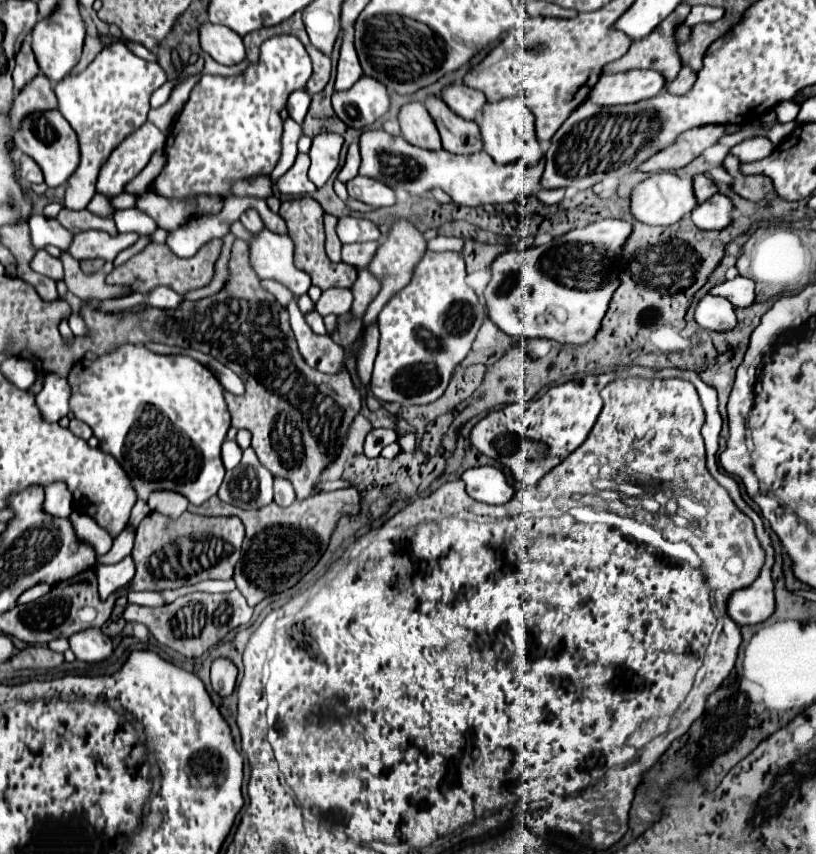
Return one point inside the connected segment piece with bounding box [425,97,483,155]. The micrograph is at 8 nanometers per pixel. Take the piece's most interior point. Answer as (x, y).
(460, 137)

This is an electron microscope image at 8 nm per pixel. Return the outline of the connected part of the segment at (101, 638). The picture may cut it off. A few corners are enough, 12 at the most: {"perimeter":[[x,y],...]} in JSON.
{"perimeter":[[99,629],[69,637],[77,659],[99,663],[113,653],[113,643]]}

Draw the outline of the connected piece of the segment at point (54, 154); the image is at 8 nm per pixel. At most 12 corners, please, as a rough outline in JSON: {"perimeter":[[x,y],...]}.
{"perimeter":[[59,111],[27,117],[15,147],[49,187],[81,161],[79,139]]}

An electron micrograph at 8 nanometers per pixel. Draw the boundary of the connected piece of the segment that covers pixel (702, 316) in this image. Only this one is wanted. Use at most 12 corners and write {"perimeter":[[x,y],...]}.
{"perimeter":[[705,295],[695,321],[725,333],[737,327],[735,307],[715,295]]}

